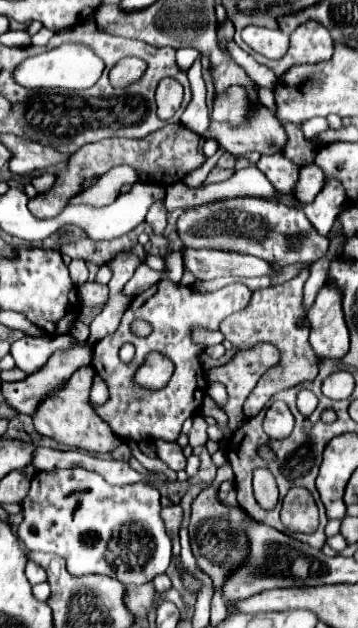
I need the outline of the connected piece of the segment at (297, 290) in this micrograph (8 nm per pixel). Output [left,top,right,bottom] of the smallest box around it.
[220,266,318,418]

